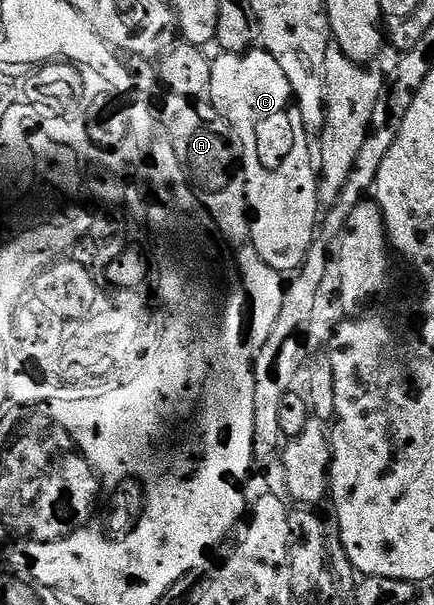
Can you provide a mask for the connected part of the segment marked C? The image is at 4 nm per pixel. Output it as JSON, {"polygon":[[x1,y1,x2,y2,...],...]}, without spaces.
{"polygon":[[256,47,246,53,225,53,220,52,219,58,211,61,211,88,209,90,209,100,214,105,220,118,227,122,227,126,231,128,237,135,237,139,243,148,243,168,242,173,245,175,247,182,245,183,245,195,247,196,247,211,251,218,251,235,249,238,250,248,257,251,257,255,261,255,261,259,265,259,265,263,269,263,269,267,273,267,273,271,284,275,294,274,300,270,306,263,307,253,311,245,317,238,315,228,321,225,321,215,319,219,319,211,321,204,319,200,319,174,317,172,317,161,313,156,313,145,307,142,308,126,303,124,301,119,301,111,295,103,295,97,291,94,289,87,289,79,285,79,285,71,281,71,281,63,277,63,277,59,273,59,273,55,269,55,267,50,262,47]]}

